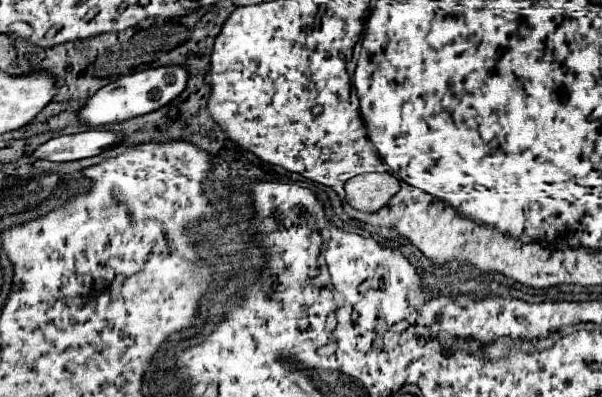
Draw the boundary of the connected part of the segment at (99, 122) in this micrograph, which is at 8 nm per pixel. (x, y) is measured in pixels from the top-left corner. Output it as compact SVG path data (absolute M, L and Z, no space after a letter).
M159 66L159 68L147 68L129 76L121 76L115 82L103 86L95 96L89 98L87 106L79 112L79 120L89 126L103 126L113 122L123 122L135 116L149 114L153 110L159 110L161 106L169 104L173 98L177 98L189 80L189 72L183 66Z

